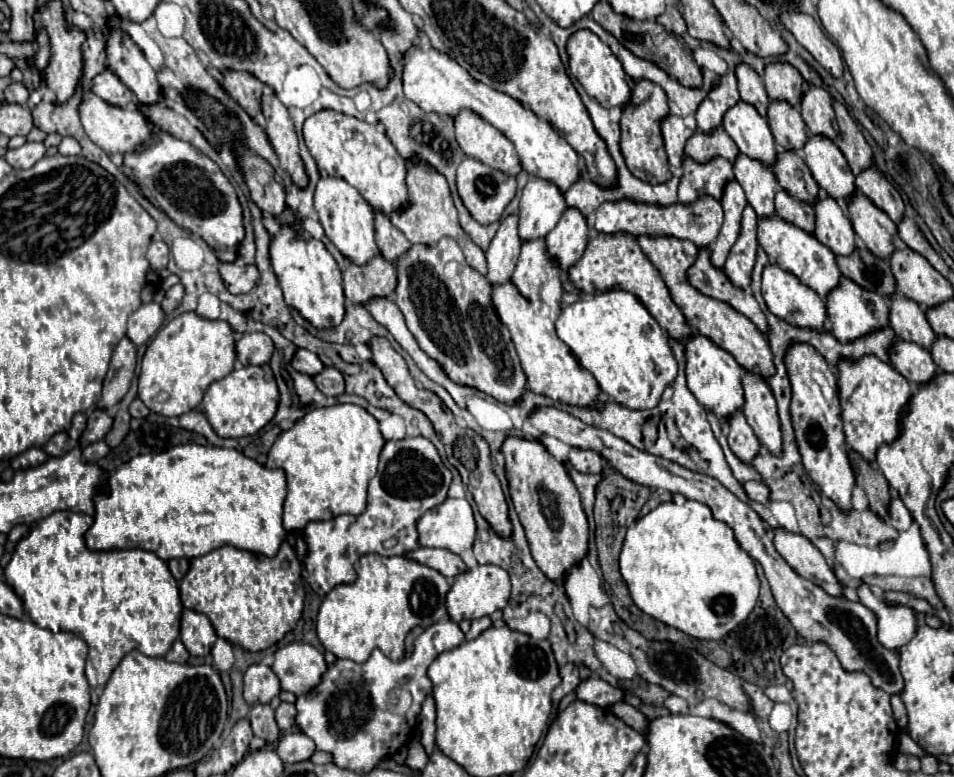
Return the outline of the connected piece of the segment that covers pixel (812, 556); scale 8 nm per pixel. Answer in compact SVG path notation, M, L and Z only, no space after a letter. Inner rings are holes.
M780 528L774 532L774 546L802 578L816 582L830 596L842 596L842 584L838 582L834 570L826 564L820 550L808 538Z

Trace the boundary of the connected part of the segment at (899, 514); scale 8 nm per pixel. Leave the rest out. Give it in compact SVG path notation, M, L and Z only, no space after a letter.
M894 498L890 502L890 518L888 522L896 528L896 530L908 530L912 526L912 516L908 514L908 508L904 506L904 502L900 502L900 498Z

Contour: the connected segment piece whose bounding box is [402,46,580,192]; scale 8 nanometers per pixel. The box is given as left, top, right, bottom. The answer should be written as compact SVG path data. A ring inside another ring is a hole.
M416 46L416 50L408 50L408 54L404 58L404 76L402 76L402 82L404 82L404 94L406 94L406 98L410 98L412 102L416 102L424 112L436 112L440 116L454 118L462 110L470 110L470 112L478 114L482 120L486 120L488 124L492 124L496 130L500 130L516 146L516 152L518 152L520 162L522 162L522 168L530 176L536 176L536 178L542 178L542 180L546 180L550 184L556 184L560 188L560 192L566 192L572 184L576 184L580 180L580 160L578 160L578 154L574 152L574 148L548 122L544 122L542 118L538 118L532 110L528 110L526 106L522 106L514 98L510 98L506 94L500 94L500 92L492 90L490 86L474 80L460 64L452 62L446 54L440 54L436 50L422 52L418 46Z

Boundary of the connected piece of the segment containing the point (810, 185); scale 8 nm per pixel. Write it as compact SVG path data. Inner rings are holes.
M790 150L780 154L774 164L774 174L778 178L778 184L796 200L806 204L818 202L820 188L812 178L812 172L808 170L806 162L798 156L798 152Z

